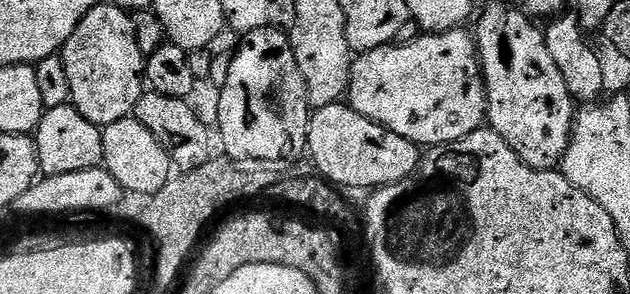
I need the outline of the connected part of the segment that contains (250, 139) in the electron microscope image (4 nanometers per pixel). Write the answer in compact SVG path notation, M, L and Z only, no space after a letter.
M263 27L247 32L243 36L240 48L231 56L229 77L226 85L220 88L221 104L218 107L218 134L222 137L222 145L225 146L225 156L232 161L256 161L252 159L292 159L295 155L304 155L308 145L308 121L310 108L308 105L308 94L306 93L306 81L302 77L302 69L298 69L298 61L294 61L294 49L291 38L281 28Z

